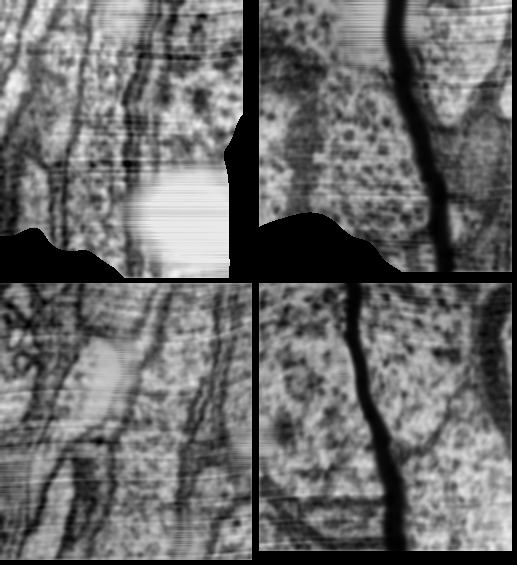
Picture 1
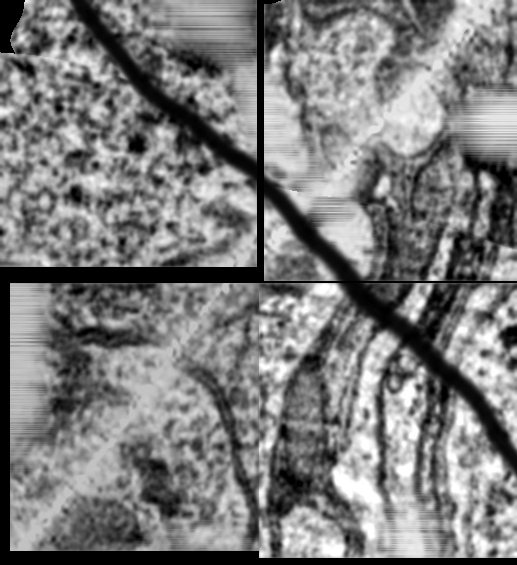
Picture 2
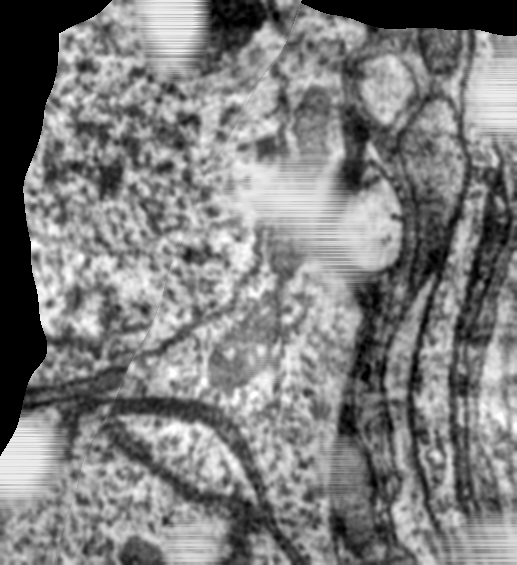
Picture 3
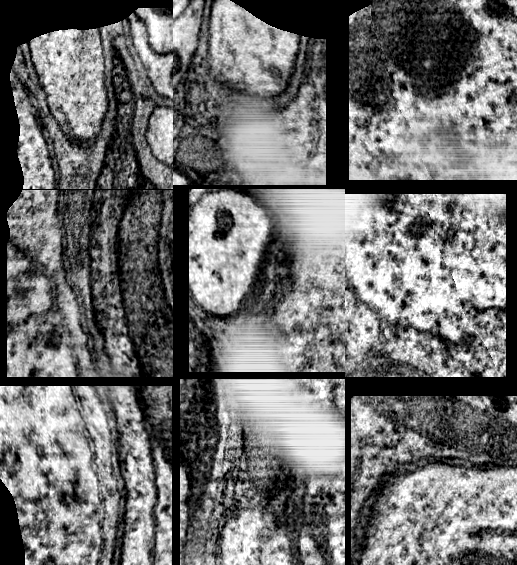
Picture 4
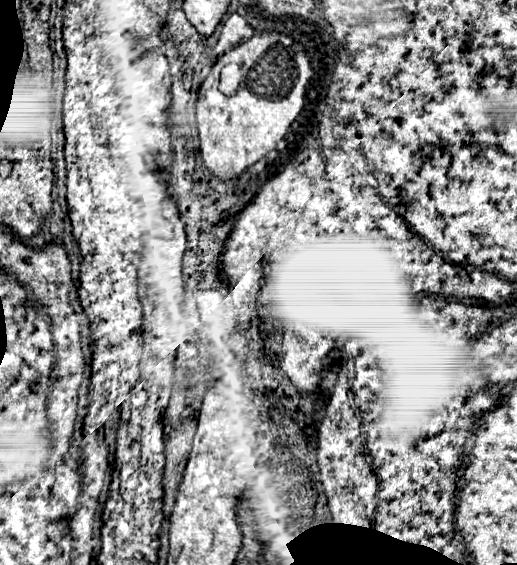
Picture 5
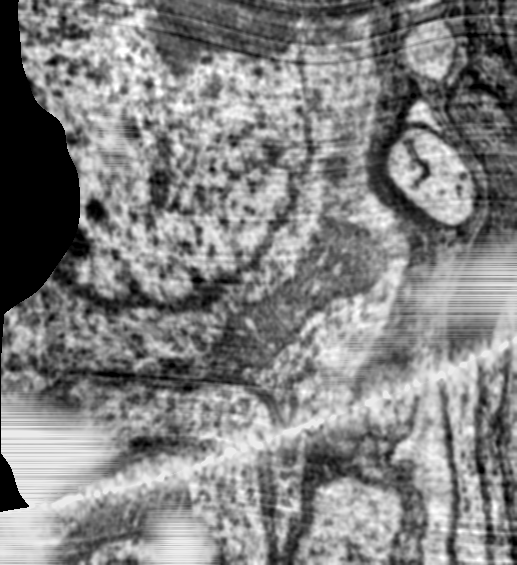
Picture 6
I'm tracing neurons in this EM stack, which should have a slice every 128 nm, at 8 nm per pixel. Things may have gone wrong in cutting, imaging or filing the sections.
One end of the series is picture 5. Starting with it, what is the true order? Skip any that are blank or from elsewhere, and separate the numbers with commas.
5, 1, 3, 2, 6, 4

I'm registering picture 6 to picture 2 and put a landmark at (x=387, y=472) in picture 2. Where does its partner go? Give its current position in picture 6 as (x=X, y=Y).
(x=448, y=456)

